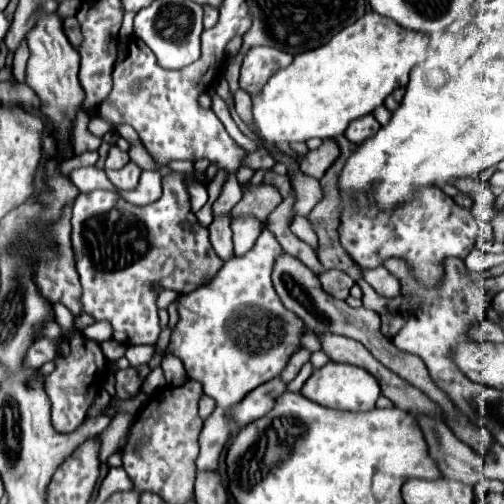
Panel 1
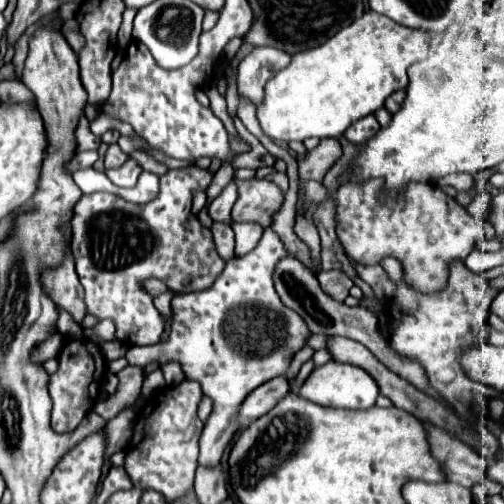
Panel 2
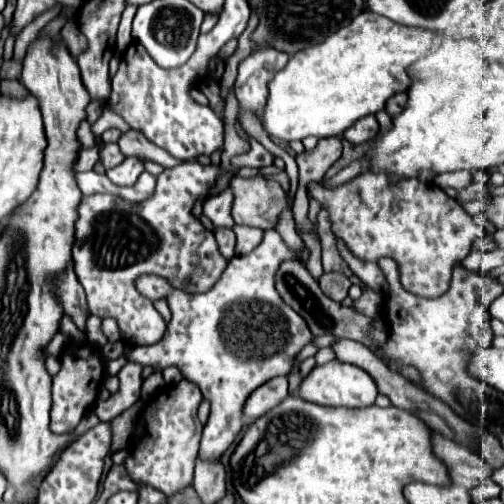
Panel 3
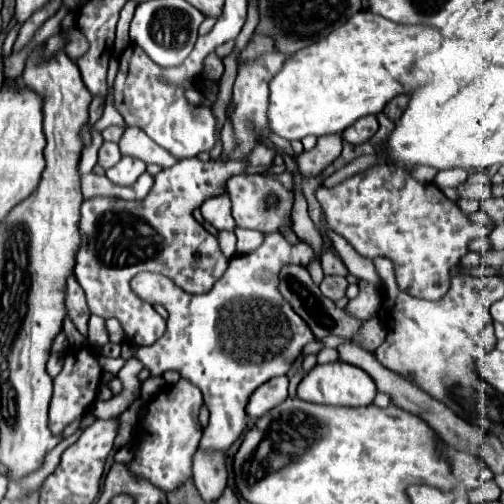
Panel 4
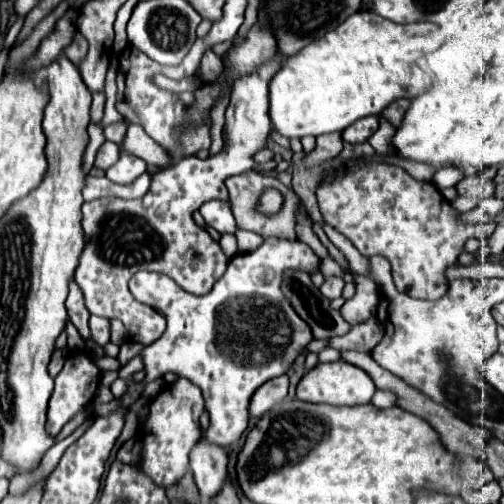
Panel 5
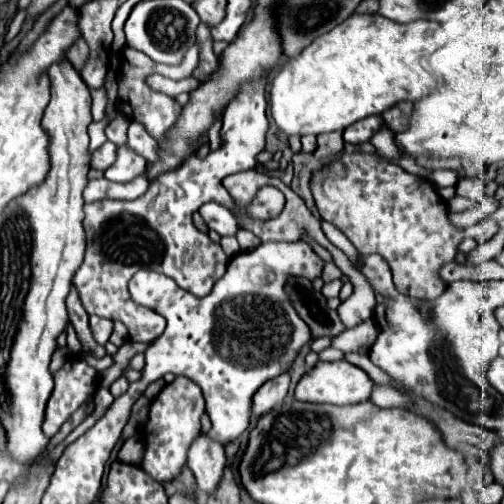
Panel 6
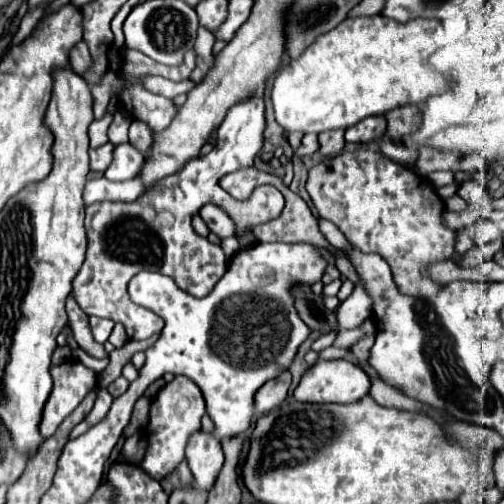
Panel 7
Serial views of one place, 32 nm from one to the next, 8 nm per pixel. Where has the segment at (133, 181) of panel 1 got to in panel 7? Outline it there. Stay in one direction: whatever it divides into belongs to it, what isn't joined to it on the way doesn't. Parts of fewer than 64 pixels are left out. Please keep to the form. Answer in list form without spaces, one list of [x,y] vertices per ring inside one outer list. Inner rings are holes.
[[[124,142],[124,144],[118,144],[112,154],[114,154],[112,164],[104,172],[108,180],[120,182],[120,180],[130,180],[138,176],[138,170],[142,168],[142,160],[144,160],[138,148],[134,148],[130,142]]]

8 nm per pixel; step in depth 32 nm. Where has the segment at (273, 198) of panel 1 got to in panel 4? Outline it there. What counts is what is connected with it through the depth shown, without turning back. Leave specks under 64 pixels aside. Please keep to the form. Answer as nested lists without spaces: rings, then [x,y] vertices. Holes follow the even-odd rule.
[[[238,174],[226,180],[226,188],[232,200],[232,216],[236,220],[236,226],[240,228],[250,228],[258,230],[262,234],[272,234],[272,232],[284,232],[286,228],[292,226],[292,206],[294,206],[294,192],[286,190],[276,178],[266,176],[266,174]],[[268,192],[276,192],[280,196],[280,204],[274,210],[268,210],[264,206],[264,198]]]

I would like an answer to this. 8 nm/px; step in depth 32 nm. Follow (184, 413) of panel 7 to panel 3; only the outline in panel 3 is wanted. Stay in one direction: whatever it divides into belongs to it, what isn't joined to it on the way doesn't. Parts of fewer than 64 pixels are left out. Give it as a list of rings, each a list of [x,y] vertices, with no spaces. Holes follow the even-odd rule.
[[[180,380],[168,392],[158,394],[156,402],[144,412],[144,420],[138,432],[138,440],[132,456],[126,460],[126,470],[132,480],[152,484],[164,494],[176,494],[192,484],[194,460],[198,456],[198,442],[202,434],[202,424],[198,420],[198,406],[202,402],[202,392],[196,384]]]

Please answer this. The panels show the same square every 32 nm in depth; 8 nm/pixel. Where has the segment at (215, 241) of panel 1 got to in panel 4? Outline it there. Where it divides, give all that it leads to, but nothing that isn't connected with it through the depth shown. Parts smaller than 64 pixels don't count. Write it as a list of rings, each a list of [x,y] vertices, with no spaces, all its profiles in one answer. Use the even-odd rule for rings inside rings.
[[[220,232],[218,244],[220,244],[226,258],[232,258],[236,254],[236,236],[232,232]]]

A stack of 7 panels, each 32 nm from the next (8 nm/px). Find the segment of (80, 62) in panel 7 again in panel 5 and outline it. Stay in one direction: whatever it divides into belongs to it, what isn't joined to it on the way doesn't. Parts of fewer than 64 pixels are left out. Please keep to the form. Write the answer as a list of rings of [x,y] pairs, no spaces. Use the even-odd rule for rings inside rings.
[[[80,32],[74,36],[72,44],[64,50],[64,54],[66,54],[66,58],[68,58],[74,66],[80,66],[80,62],[82,62],[84,56],[88,54],[88,42],[84,40],[84,36],[82,36]]]

